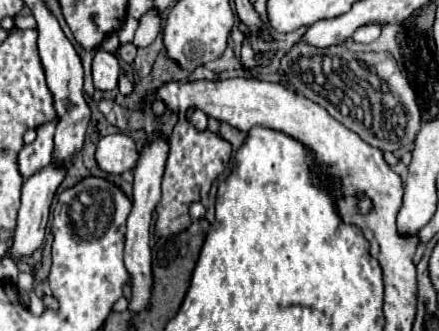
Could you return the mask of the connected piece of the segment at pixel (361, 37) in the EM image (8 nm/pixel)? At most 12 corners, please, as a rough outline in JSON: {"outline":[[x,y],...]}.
{"outline":[[363,25],[355,31],[355,43],[371,43],[379,37],[381,25]]}

